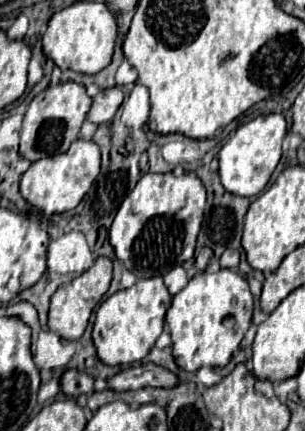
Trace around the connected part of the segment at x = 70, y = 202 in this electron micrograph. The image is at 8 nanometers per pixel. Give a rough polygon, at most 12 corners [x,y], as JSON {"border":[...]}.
{"border":[[99,147],[31,163],[21,195],[47,215],[81,203],[101,167]]}

